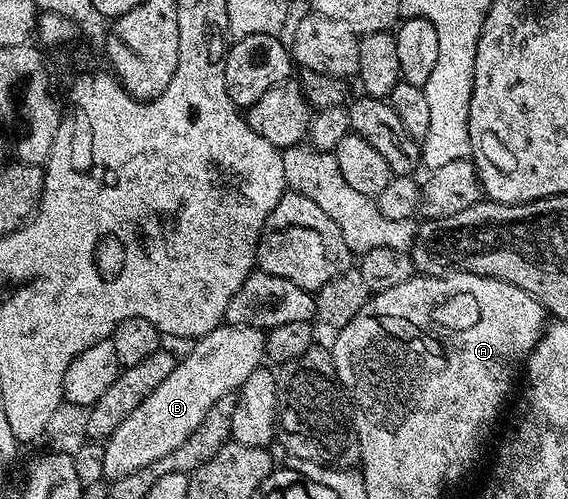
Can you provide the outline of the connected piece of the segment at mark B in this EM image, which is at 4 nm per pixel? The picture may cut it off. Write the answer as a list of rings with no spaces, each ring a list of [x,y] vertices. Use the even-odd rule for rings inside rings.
[[[226,323],[211,330],[206,336],[200,337],[194,343],[197,345],[185,357],[181,356],[176,361],[171,374],[167,375],[167,378],[160,382],[147,398],[143,398],[135,410],[123,418],[118,429],[111,434],[108,440],[104,441],[102,451],[104,479],[112,482],[135,474],[141,468],[163,458],[164,455],[171,454],[177,446],[182,445],[194,433],[196,426],[206,417],[207,410],[210,410],[215,402],[236,393],[241,384],[247,382],[249,375],[256,368],[262,367],[265,360],[265,338],[266,333],[262,329]]]

